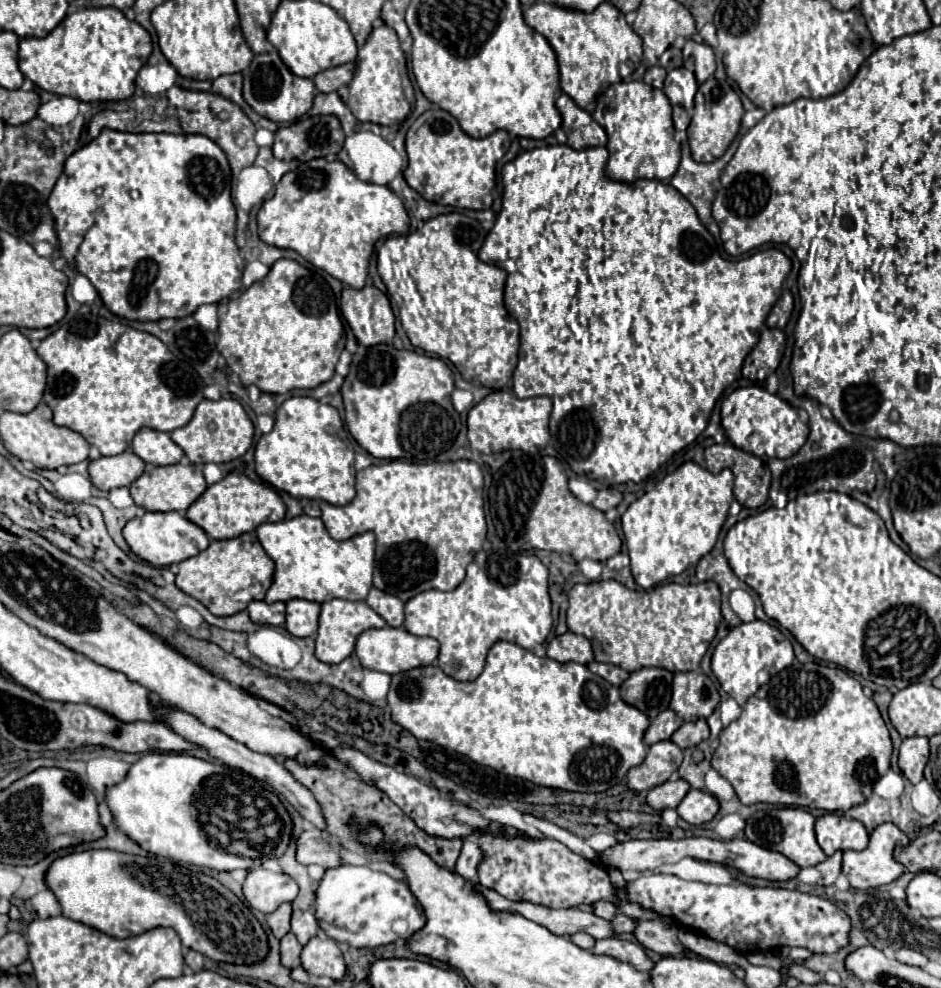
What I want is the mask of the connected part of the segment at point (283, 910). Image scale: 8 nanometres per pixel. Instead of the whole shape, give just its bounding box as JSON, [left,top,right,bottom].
[267,904,291,938]

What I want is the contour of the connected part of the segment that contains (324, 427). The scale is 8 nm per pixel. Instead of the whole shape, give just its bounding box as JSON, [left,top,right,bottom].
[255,396,355,506]

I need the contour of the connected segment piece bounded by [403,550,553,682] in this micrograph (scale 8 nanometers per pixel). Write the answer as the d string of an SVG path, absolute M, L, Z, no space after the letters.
M481 550L475 554L475 560L467 566L467 576L455 590L451 590L451 592L427 590L427 592L421 592L421 594L413 596L411 600L407 600L403 626L415 636L431 636L431 638L439 640L441 656L437 660L439 660L439 668L445 674L449 674L461 682L475 680L483 672L487 650L495 642L507 640L507 642L519 644L521 648L533 650L535 646L539 646L547 640L551 626L553 626L551 600L549 600L549 592L547 592L547 578L549 578L549 570L533 554L507 556L507 552Z

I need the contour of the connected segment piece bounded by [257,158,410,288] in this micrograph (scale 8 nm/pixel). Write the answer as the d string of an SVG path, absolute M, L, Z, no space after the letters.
M325 158L303 162L297 170L287 172L277 184L273 198L263 202L257 214L257 224L263 242L299 252L313 266L329 272L351 288L363 288L375 242L389 234L407 234L410 225L403 202L391 188L363 182L341 160L327 162Z

